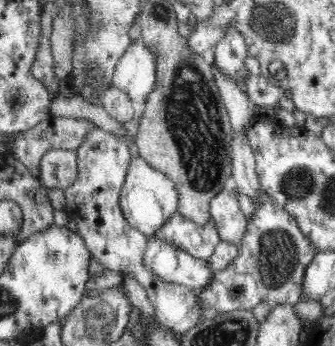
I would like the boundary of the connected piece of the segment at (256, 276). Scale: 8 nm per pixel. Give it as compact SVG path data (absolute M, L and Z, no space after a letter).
M263 190L259 196L259 205L248 220L246 233L237 248L235 261L227 269L213 272L209 283L194 296L197 298L202 319L208 309L223 314L236 310L252 310L262 301L268 301L272 305L294 305L301 300L304 275L317 251L301 233L296 219L273 206Z

